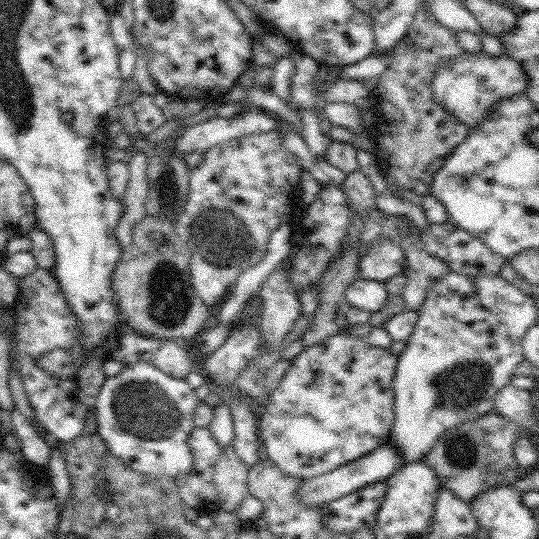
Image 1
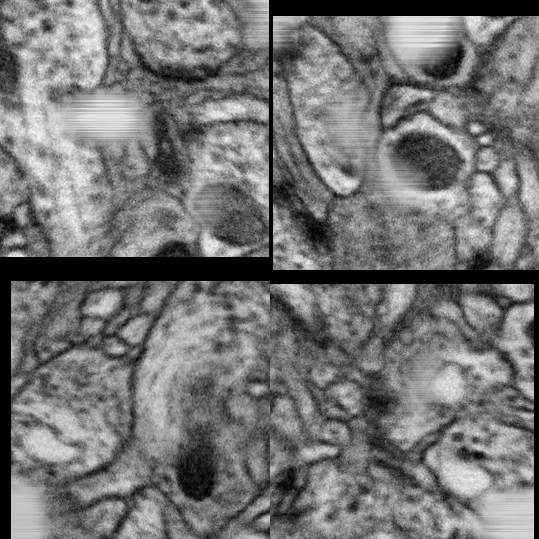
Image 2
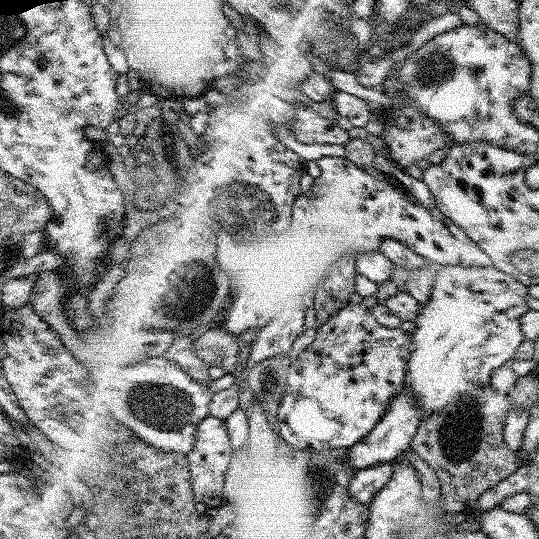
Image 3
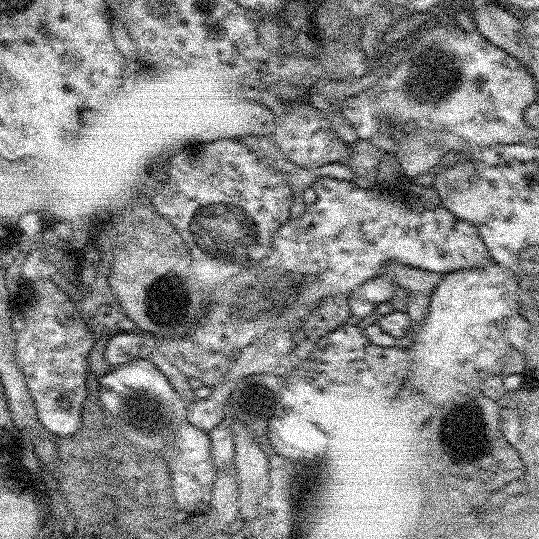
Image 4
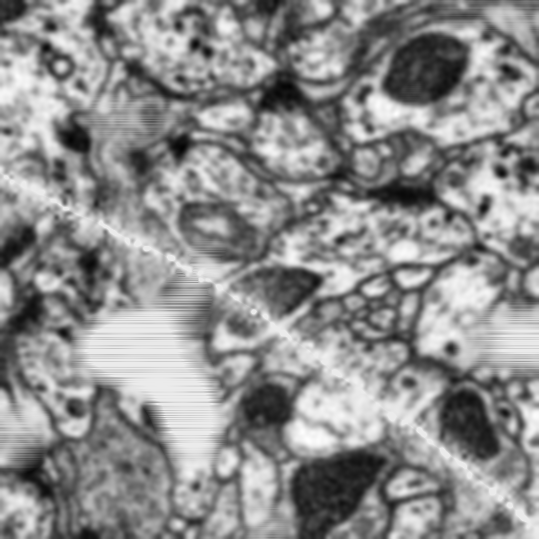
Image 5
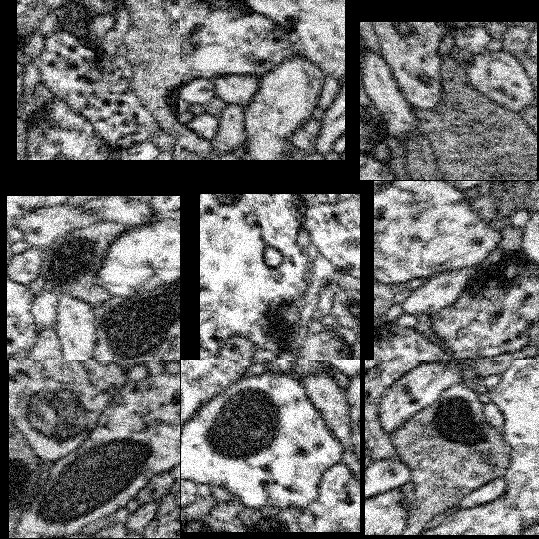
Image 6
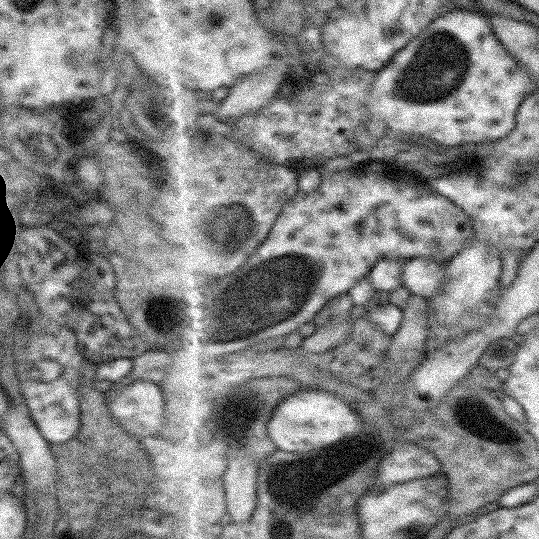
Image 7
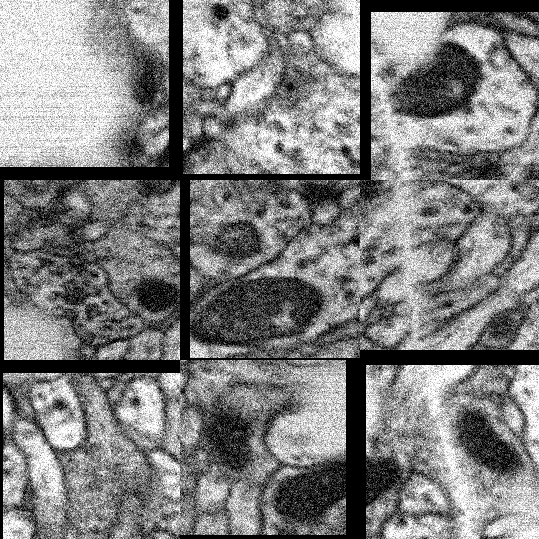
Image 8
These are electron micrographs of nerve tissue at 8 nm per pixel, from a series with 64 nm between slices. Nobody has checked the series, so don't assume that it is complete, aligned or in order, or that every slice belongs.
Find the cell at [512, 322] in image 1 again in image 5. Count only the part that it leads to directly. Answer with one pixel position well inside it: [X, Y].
[452, 327]

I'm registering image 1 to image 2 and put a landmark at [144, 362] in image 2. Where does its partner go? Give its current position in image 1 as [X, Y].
[408, 355]

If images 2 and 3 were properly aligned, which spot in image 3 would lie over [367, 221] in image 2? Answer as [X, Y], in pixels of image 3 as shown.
[106, 459]

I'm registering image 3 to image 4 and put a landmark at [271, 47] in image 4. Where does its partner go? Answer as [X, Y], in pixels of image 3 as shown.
[252, 49]

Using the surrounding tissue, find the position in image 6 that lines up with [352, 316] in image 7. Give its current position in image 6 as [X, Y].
[172, 489]

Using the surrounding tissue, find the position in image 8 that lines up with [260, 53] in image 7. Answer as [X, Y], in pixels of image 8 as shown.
[259, 49]

